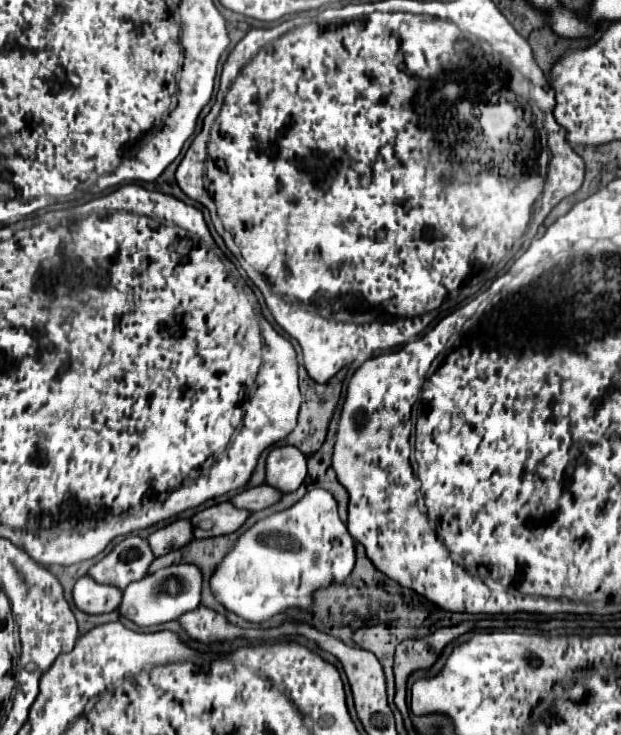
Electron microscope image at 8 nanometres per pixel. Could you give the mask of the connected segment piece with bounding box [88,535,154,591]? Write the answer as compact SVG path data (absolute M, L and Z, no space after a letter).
M132 535L114 545L106 557L102 557L94 567L90 567L88 575L96 583L114 585L122 591L124 587L128 587L128 583L138 581L146 575L148 563L152 563L152 559L154 555L146 539Z

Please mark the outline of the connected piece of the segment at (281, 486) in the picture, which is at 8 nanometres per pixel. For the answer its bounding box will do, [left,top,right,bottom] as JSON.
[266,447,306,493]

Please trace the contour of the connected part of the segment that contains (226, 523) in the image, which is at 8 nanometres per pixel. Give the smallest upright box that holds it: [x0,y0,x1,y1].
[190,501,250,539]

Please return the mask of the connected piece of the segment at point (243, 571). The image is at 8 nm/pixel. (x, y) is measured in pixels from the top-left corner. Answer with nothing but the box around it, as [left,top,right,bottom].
[210,487,356,623]

